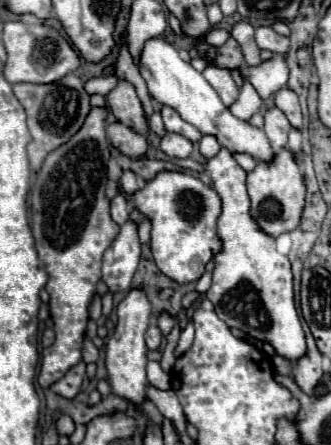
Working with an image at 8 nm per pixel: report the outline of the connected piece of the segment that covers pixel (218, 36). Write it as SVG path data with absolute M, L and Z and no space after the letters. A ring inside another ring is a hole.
M213 29L213 31L209 31L209 33L205 35L205 41L207 41L209 45L213 45L213 47L221 47L229 37L231 37L231 33L227 33L227 31L223 31L223 29Z

